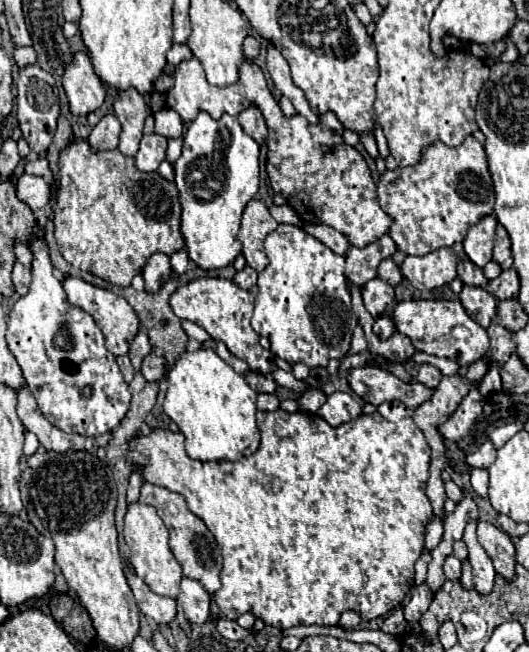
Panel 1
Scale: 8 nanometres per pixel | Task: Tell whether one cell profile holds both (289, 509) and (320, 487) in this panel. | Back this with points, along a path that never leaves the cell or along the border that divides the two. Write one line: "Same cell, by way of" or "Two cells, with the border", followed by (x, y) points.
Same cell, by way of (293, 516), (311, 490)

